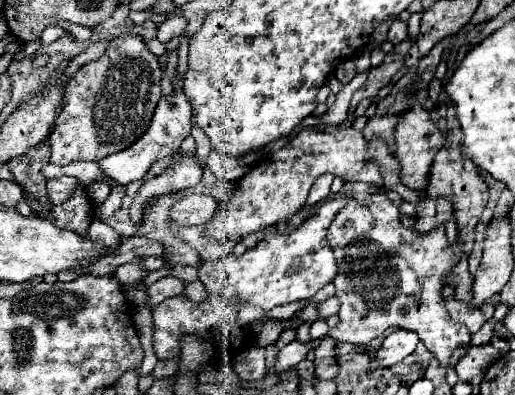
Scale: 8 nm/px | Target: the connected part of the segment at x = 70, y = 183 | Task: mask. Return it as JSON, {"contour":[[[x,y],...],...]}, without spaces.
{"contour":[[[60,176],[54,180],[48,180],[46,188],[48,188],[48,198],[54,204],[60,204],[64,200],[68,200],[68,196],[74,192],[74,188],[78,186],[76,178],[68,178],[68,176]]]}

